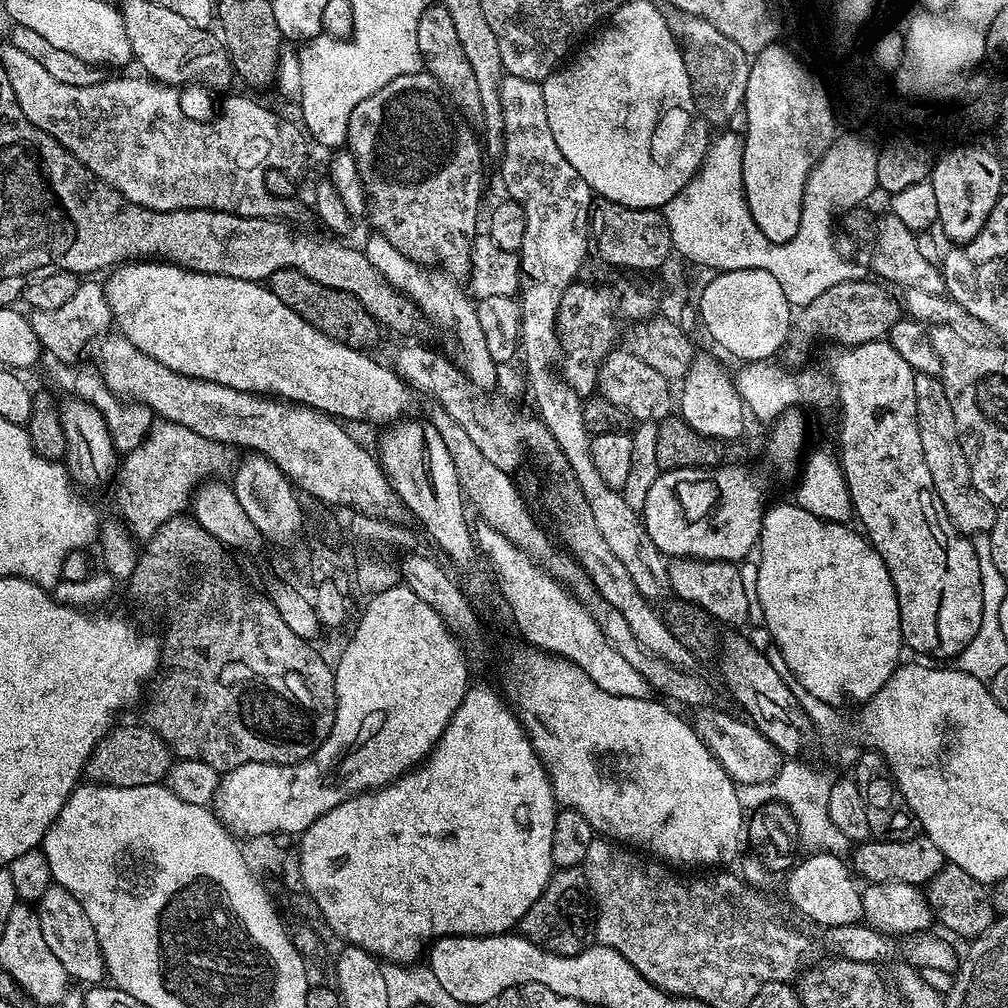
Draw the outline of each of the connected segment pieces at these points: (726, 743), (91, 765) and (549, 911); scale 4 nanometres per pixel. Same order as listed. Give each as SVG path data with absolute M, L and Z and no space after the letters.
M700 706L690 716L690 723L698 738L710 750L710 754L726 770L731 780L741 784L769 784L780 772L782 753L776 749L759 727L751 722L745 722L740 732L736 729L736 720L724 712L718 712L713 706Z
M128 724L125 728L113 727L94 746L92 757L84 766L83 775L94 784L110 786L150 786L159 784L172 769L174 757L163 740L153 728Z
M583 867L553 871L548 884L520 919L518 932L525 941L537 944L539 951L554 956L577 956L584 951L594 928L594 901L588 891Z

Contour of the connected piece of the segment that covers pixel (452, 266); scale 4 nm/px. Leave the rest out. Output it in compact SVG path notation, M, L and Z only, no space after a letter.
M425 70L394 78L355 106L349 116L346 148L357 164L357 176L367 196L366 220L376 227L373 229L411 260L443 266L452 273L459 270L466 254L474 248L472 235L476 232L476 215L480 212L482 150L477 137L475 140L466 129L452 125L436 94L436 79Z

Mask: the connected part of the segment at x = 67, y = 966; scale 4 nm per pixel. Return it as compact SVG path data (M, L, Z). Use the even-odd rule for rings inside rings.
M49 886L38 901L38 911L42 938L46 938L46 946L50 946L54 958L62 962L62 970L73 981L81 980L84 986L99 985L106 976L102 946L98 946L98 934L94 934L94 926L90 926L90 918L86 918L78 901L66 889Z

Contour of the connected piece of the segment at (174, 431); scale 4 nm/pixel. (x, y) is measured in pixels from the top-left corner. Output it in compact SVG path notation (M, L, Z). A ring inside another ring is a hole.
M153 423L148 429L147 438L136 449L126 453L114 476L116 496L120 499L120 512L124 515L123 523L127 531L137 541L147 542L166 521L172 516L181 515L189 507L193 492L201 482L208 480L213 474L220 474L218 472L228 464L228 452L225 445L202 438L177 424Z

